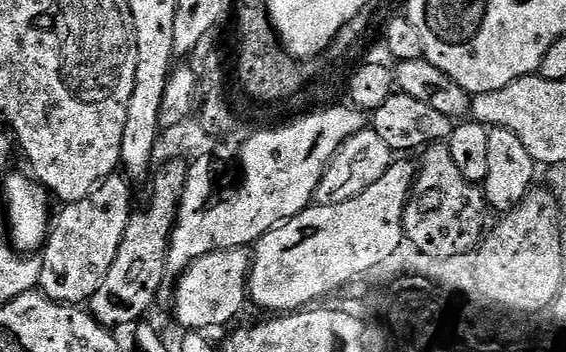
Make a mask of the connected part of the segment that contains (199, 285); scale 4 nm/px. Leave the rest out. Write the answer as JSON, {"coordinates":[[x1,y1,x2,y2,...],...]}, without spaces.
{"coordinates":[[246,248,216,250,199,257,186,269,180,279,176,280,177,292,173,295,173,311,177,314,177,323,186,332,208,332,208,327,228,328,233,318,241,311,241,306,247,303,247,288,249,285,249,268,251,255]]}

